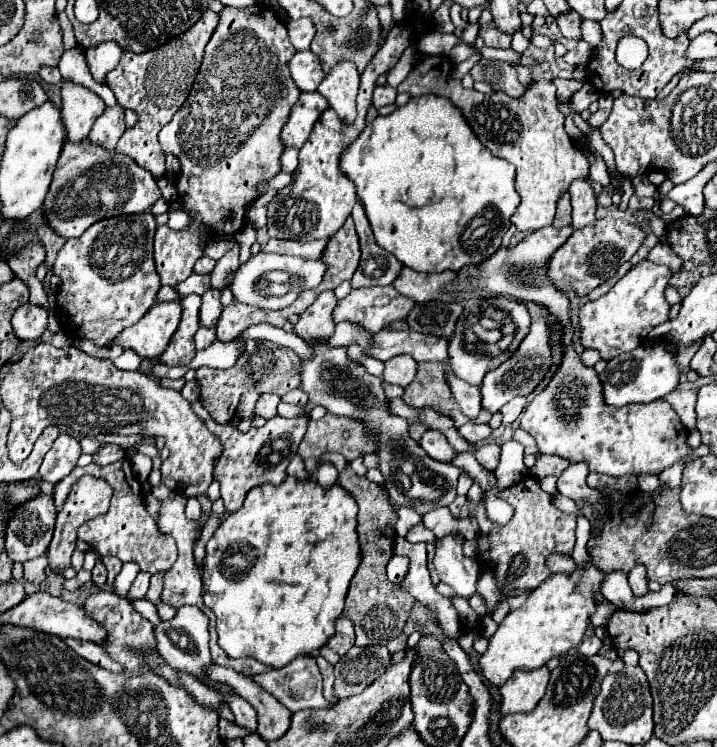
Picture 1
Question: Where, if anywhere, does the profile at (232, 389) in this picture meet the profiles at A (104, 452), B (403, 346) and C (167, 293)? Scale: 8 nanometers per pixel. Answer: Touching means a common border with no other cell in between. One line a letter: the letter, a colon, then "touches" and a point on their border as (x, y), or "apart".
A: apart
B: apart
C: apart

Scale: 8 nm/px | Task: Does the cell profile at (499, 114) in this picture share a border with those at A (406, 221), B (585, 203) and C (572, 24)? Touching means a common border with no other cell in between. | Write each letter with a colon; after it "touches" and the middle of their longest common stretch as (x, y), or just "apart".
A: touches (481, 142)
B: touches (588, 185)
C: apart

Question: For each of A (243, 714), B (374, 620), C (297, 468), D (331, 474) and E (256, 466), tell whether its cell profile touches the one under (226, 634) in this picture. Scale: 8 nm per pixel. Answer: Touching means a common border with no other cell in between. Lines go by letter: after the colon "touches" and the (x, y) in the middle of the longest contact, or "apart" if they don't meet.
A: apart
B: touches (358, 539)
C: touches (297, 477)
D: touches (324, 486)
E: touches (252, 488)

